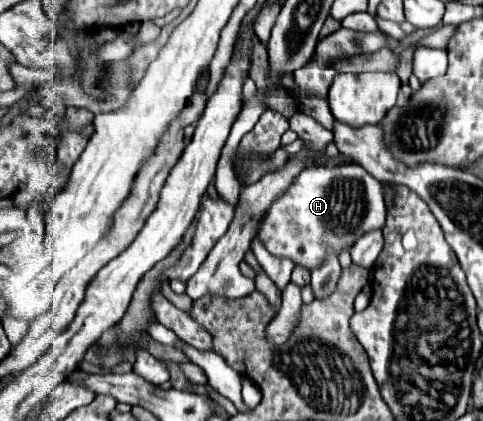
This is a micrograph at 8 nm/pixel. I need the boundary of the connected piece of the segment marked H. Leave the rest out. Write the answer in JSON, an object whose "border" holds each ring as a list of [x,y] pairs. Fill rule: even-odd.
{"border":[[[359,165],[309,167],[293,181],[291,189],[271,205],[257,235],[271,255],[287,257],[295,261],[295,265],[313,269],[321,265],[327,247],[335,253],[349,249],[363,233],[381,229],[385,215],[383,185]]]}

